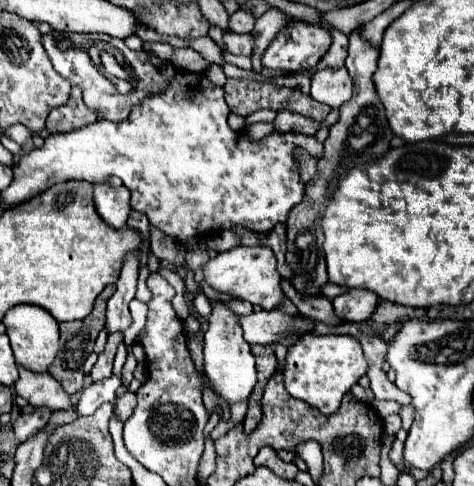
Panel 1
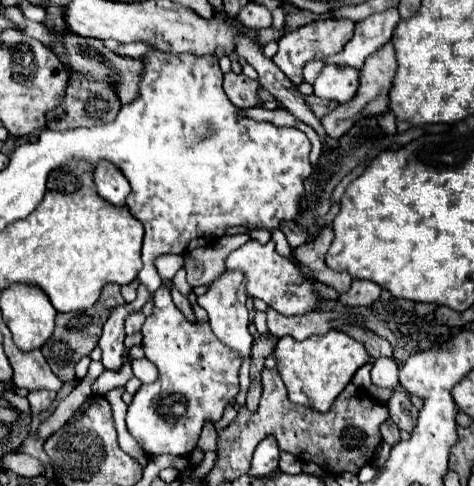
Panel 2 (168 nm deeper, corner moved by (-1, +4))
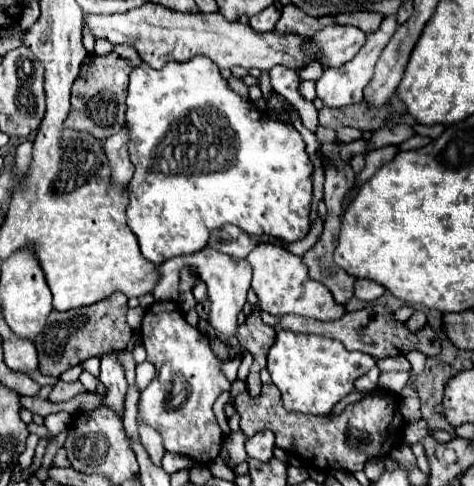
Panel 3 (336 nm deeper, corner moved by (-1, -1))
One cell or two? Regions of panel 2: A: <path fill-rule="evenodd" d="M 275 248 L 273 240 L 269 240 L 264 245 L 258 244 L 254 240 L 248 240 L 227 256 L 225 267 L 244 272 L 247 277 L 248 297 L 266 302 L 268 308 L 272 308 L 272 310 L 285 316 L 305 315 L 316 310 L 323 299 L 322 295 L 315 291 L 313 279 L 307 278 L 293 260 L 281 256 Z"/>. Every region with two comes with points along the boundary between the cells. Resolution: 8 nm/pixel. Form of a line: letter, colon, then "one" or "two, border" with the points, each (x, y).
A: one

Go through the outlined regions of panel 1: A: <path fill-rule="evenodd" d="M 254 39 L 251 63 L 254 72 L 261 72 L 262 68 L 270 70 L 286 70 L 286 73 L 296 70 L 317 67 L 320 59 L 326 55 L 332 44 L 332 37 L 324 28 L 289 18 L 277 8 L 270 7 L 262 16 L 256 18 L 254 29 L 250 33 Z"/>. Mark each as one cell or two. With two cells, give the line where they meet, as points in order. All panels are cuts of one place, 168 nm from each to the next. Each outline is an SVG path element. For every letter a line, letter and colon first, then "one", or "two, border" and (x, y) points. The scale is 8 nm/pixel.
A: two, border (289, 18), (261, 54), (260, 63), (263, 67)

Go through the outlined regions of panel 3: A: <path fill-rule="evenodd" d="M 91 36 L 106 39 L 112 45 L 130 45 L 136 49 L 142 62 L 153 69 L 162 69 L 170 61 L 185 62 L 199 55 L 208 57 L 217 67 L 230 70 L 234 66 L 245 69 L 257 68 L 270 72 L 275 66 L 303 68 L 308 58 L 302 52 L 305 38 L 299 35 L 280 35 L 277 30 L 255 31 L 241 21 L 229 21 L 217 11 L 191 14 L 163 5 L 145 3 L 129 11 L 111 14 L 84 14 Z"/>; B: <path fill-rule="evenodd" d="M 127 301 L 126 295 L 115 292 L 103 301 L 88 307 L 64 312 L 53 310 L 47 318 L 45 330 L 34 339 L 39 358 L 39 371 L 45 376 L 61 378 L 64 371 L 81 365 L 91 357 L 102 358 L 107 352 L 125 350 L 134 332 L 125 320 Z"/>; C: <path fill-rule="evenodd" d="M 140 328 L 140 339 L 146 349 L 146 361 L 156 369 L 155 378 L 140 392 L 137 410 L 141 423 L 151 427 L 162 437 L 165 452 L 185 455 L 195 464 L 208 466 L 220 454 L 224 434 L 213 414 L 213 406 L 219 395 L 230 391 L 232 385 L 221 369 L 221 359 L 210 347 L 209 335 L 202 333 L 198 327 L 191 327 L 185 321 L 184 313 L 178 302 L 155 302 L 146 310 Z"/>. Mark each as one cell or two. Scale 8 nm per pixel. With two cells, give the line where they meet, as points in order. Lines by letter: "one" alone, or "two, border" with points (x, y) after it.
A: one
B: one
C: one

